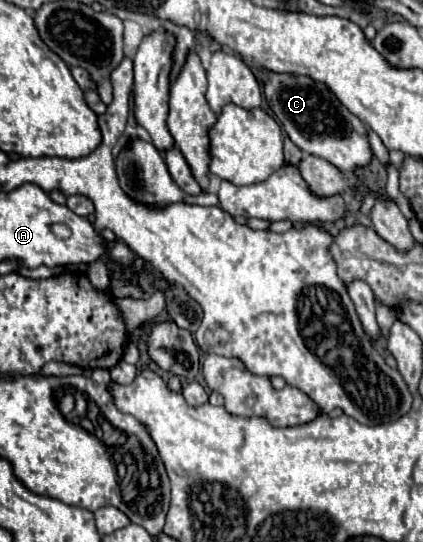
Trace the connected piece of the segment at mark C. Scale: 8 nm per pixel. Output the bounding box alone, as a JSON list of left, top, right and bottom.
[261,69,371,173]

